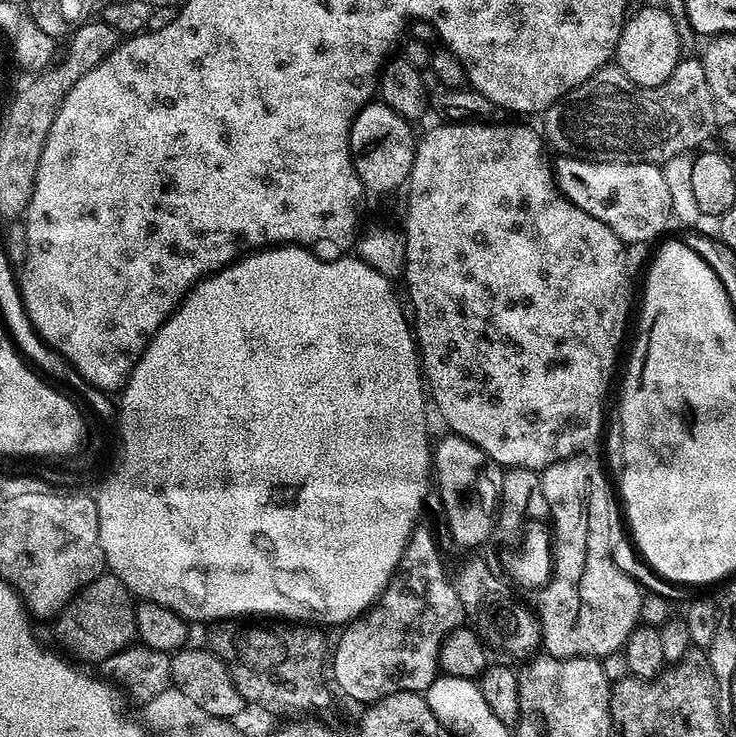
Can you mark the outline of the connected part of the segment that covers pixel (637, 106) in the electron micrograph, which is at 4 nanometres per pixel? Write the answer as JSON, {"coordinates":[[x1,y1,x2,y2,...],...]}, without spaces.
{"coordinates":[[681,59,674,74,662,86,653,88,638,86,626,78,622,69,605,66,542,113,542,136,561,156,663,166,678,154,692,154,704,146,699,144,716,132,716,112,718,105,706,82,703,59]]}

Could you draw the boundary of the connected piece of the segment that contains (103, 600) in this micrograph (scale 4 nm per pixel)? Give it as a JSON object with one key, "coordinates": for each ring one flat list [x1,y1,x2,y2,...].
{"coordinates":[[111,574,94,578,82,591,76,593,55,617,56,636,73,652,73,657,99,662,124,651,137,639,136,604,128,587]]}

